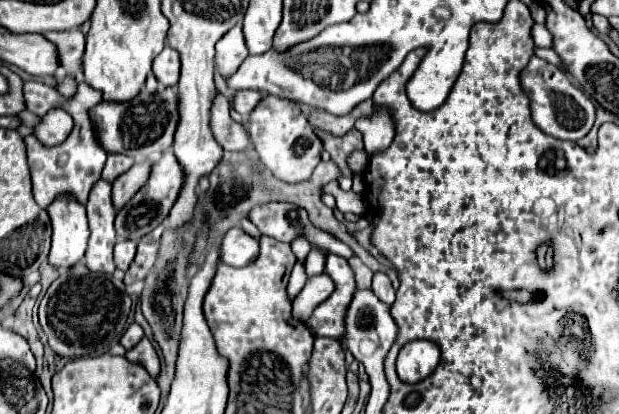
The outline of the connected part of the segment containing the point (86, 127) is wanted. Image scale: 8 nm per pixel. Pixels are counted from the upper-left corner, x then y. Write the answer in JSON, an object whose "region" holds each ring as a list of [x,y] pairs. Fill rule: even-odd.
{"region":[[[27,80],[23,82],[23,98],[25,100],[51,100],[51,104],[59,104],[73,114],[75,118],[75,128],[69,134],[69,138],[55,146],[55,148],[43,148],[43,144],[39,144],[39,140],[33,140],[31,136],[25,136],[25,148],[27,148],[27,164],[29,164],[29,172],[31,172],[31,182],[33,182],[33,198],[35,202],[45,208],[57,194],[61,192],[69,192],[75,194],[79,202],[87,202],[87,192],[91,190],[91,184],[95,180],[101,178],[101,170],[105,164],[105,150],[99,146],[99,140],[95,140],[97,132],[95,126],[91,124],[91,116],[89,110],[99,104],[103,100],[101,92],[87,86],[87,82],[79,84],[77,94],[71,100],[61,100],[61,96],[55,94],[55,90],[43,82],[35,82],[35,80]]]}

